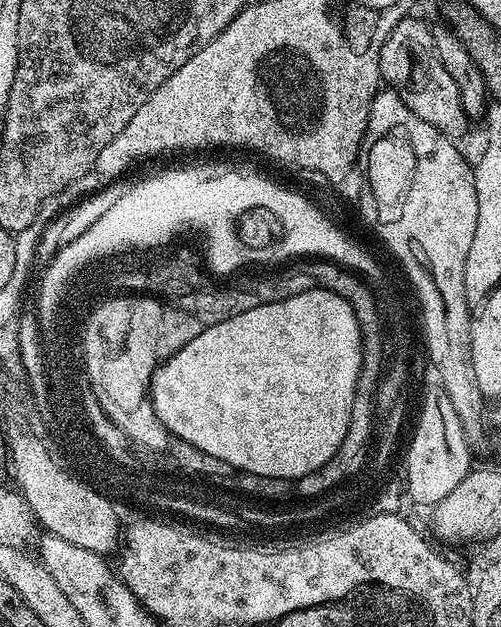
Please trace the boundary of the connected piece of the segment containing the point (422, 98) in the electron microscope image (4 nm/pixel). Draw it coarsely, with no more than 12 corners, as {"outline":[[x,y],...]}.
{"outline":[[417,16],[380,52],[382,82],[420,120],[458,140],[468,119],[456,80]]}

